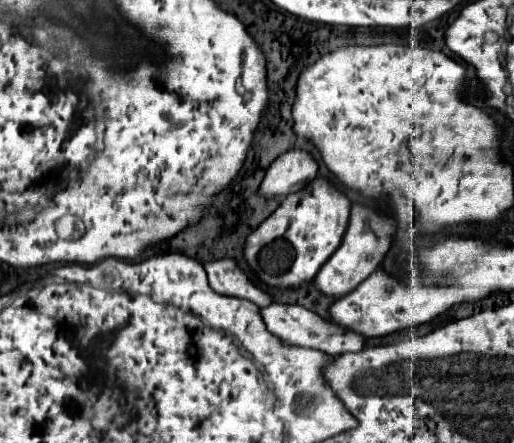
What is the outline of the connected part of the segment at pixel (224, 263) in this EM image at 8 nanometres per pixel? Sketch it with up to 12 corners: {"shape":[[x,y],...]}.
{"shape":[[234,258],[206,262],[212,290],[264,308],[268,292],[254,286]]}

